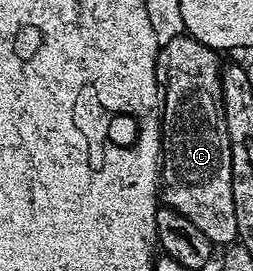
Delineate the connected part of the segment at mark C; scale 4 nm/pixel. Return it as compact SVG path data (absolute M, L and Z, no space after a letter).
M187 33L160 44L157 52L157 81L163 88L163 106L160 108L161 166L159 168L159 195L164 206L183 213L215 245L229 245L237 239L235 225L235 197L231 197L231 137L223 113L221 69L223 59L218 52Z

